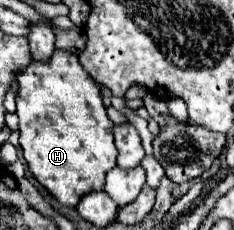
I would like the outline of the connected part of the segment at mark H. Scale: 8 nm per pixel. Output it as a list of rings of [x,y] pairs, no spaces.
[[[48,20],[30,22],[28,40],[36,60],[32,58],[26,68],[16,72],[20,146],[34,178],[60,204],[76,206],[84,194],[104,186],[106,172],[116,166],[118,152],[112,136],[114,124],[106,116],[98,84],[88,76],[74,52],[54,50],[54,38]]]

